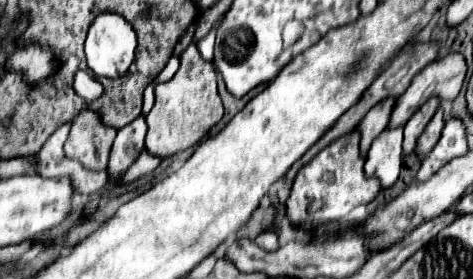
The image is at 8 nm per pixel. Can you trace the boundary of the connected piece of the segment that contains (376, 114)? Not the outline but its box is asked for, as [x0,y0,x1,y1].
[357,98,397,156]

